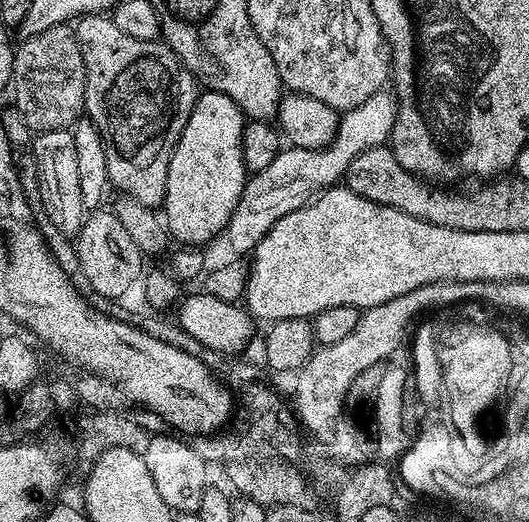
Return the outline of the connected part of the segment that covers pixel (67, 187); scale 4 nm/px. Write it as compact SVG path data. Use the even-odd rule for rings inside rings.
M72 129L42 130L33 138L33 158L37 162L37 192L45 209L45 222L55 224L59 234L76 236L85 223L87 211L79 188L79 167L75 161L75 140Z

